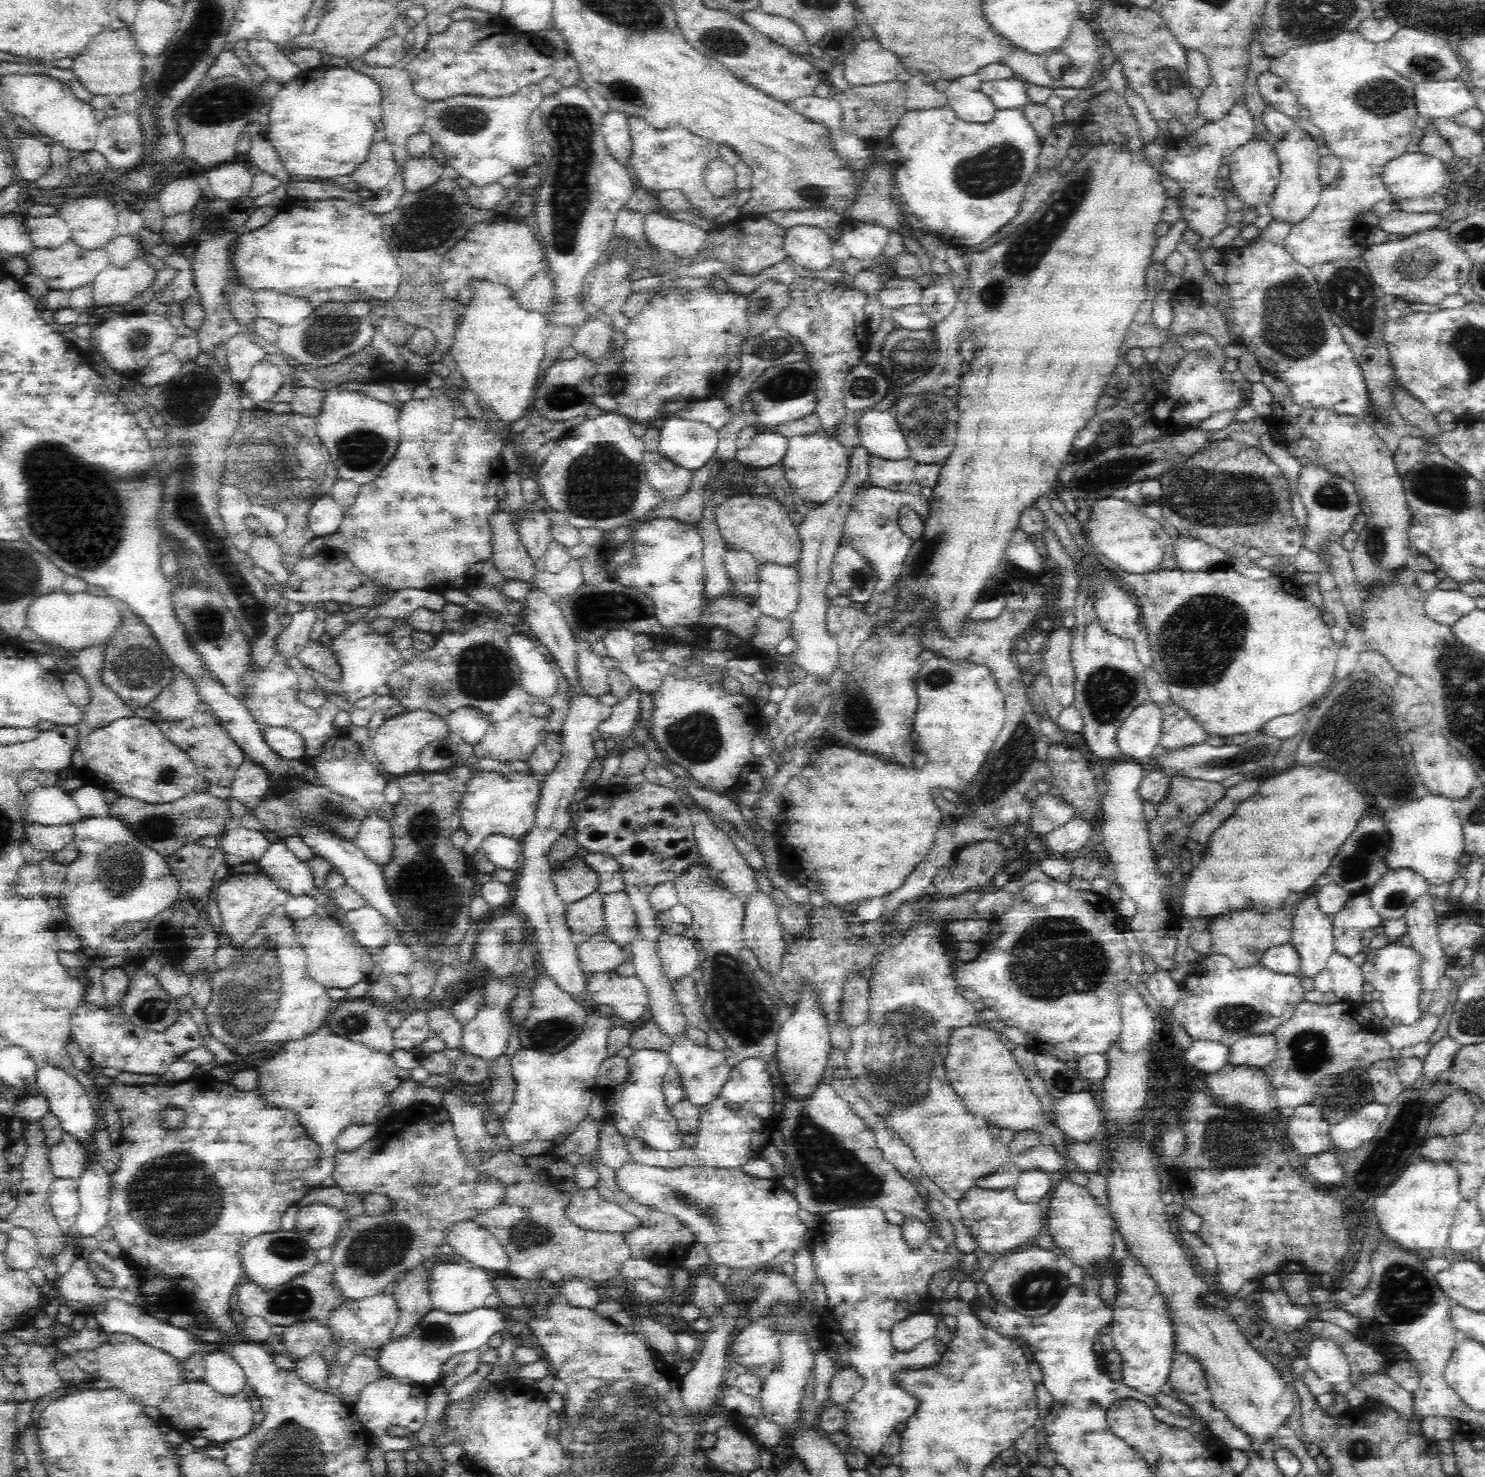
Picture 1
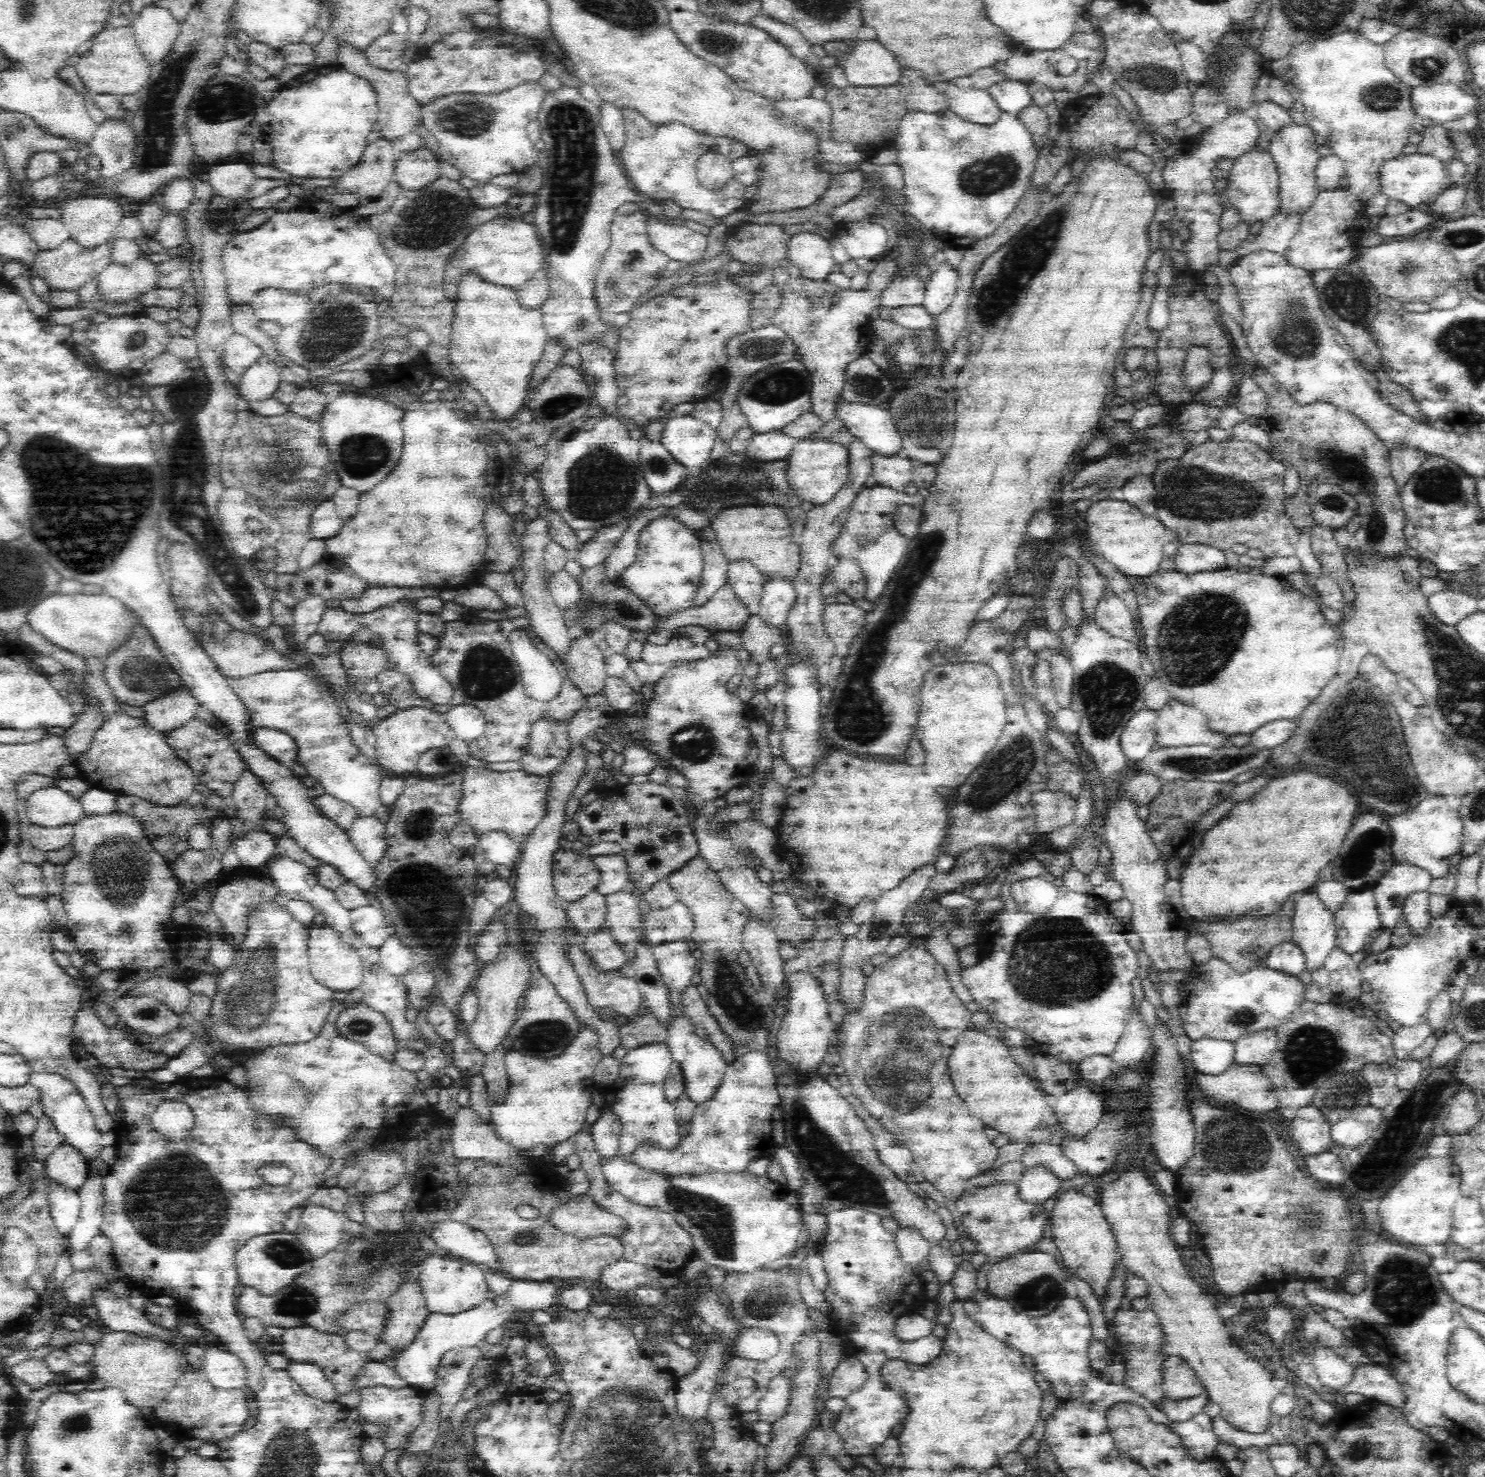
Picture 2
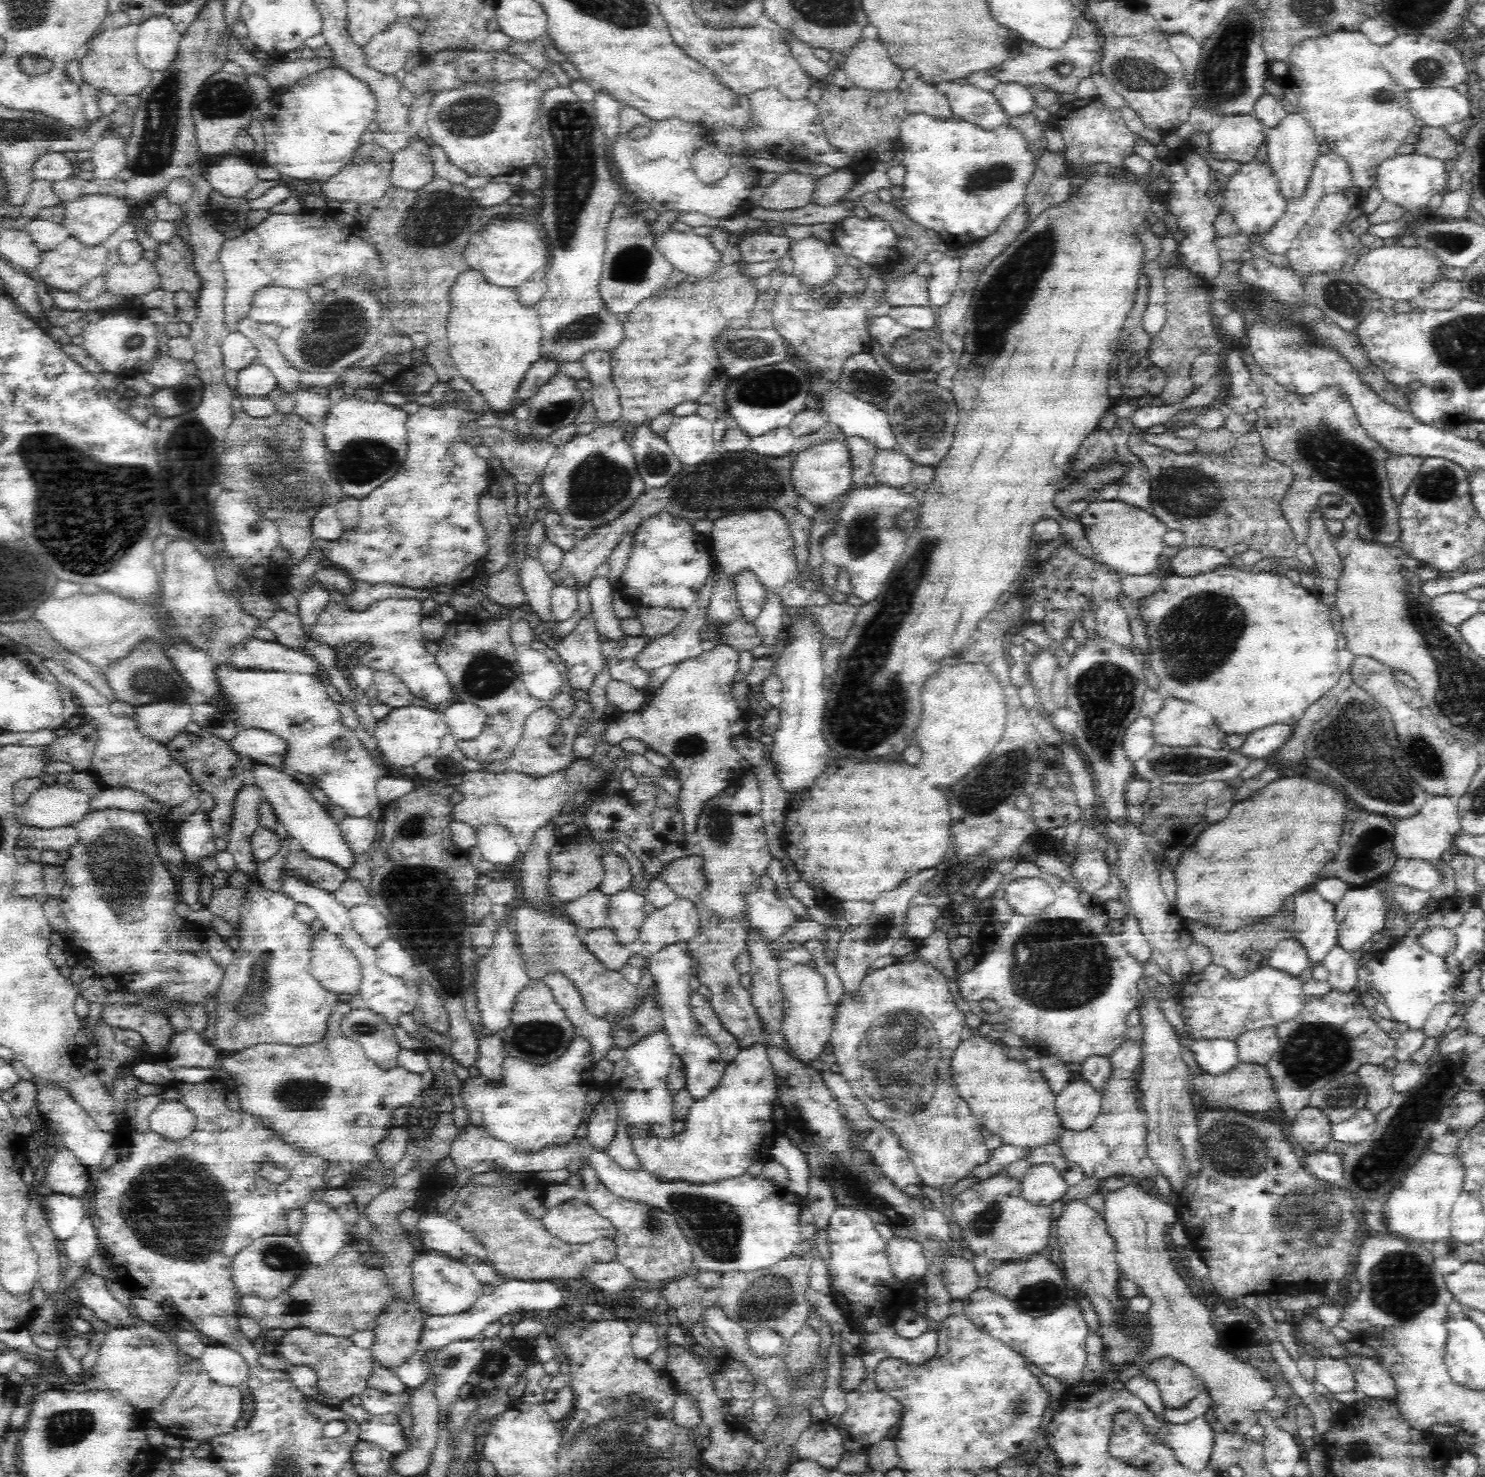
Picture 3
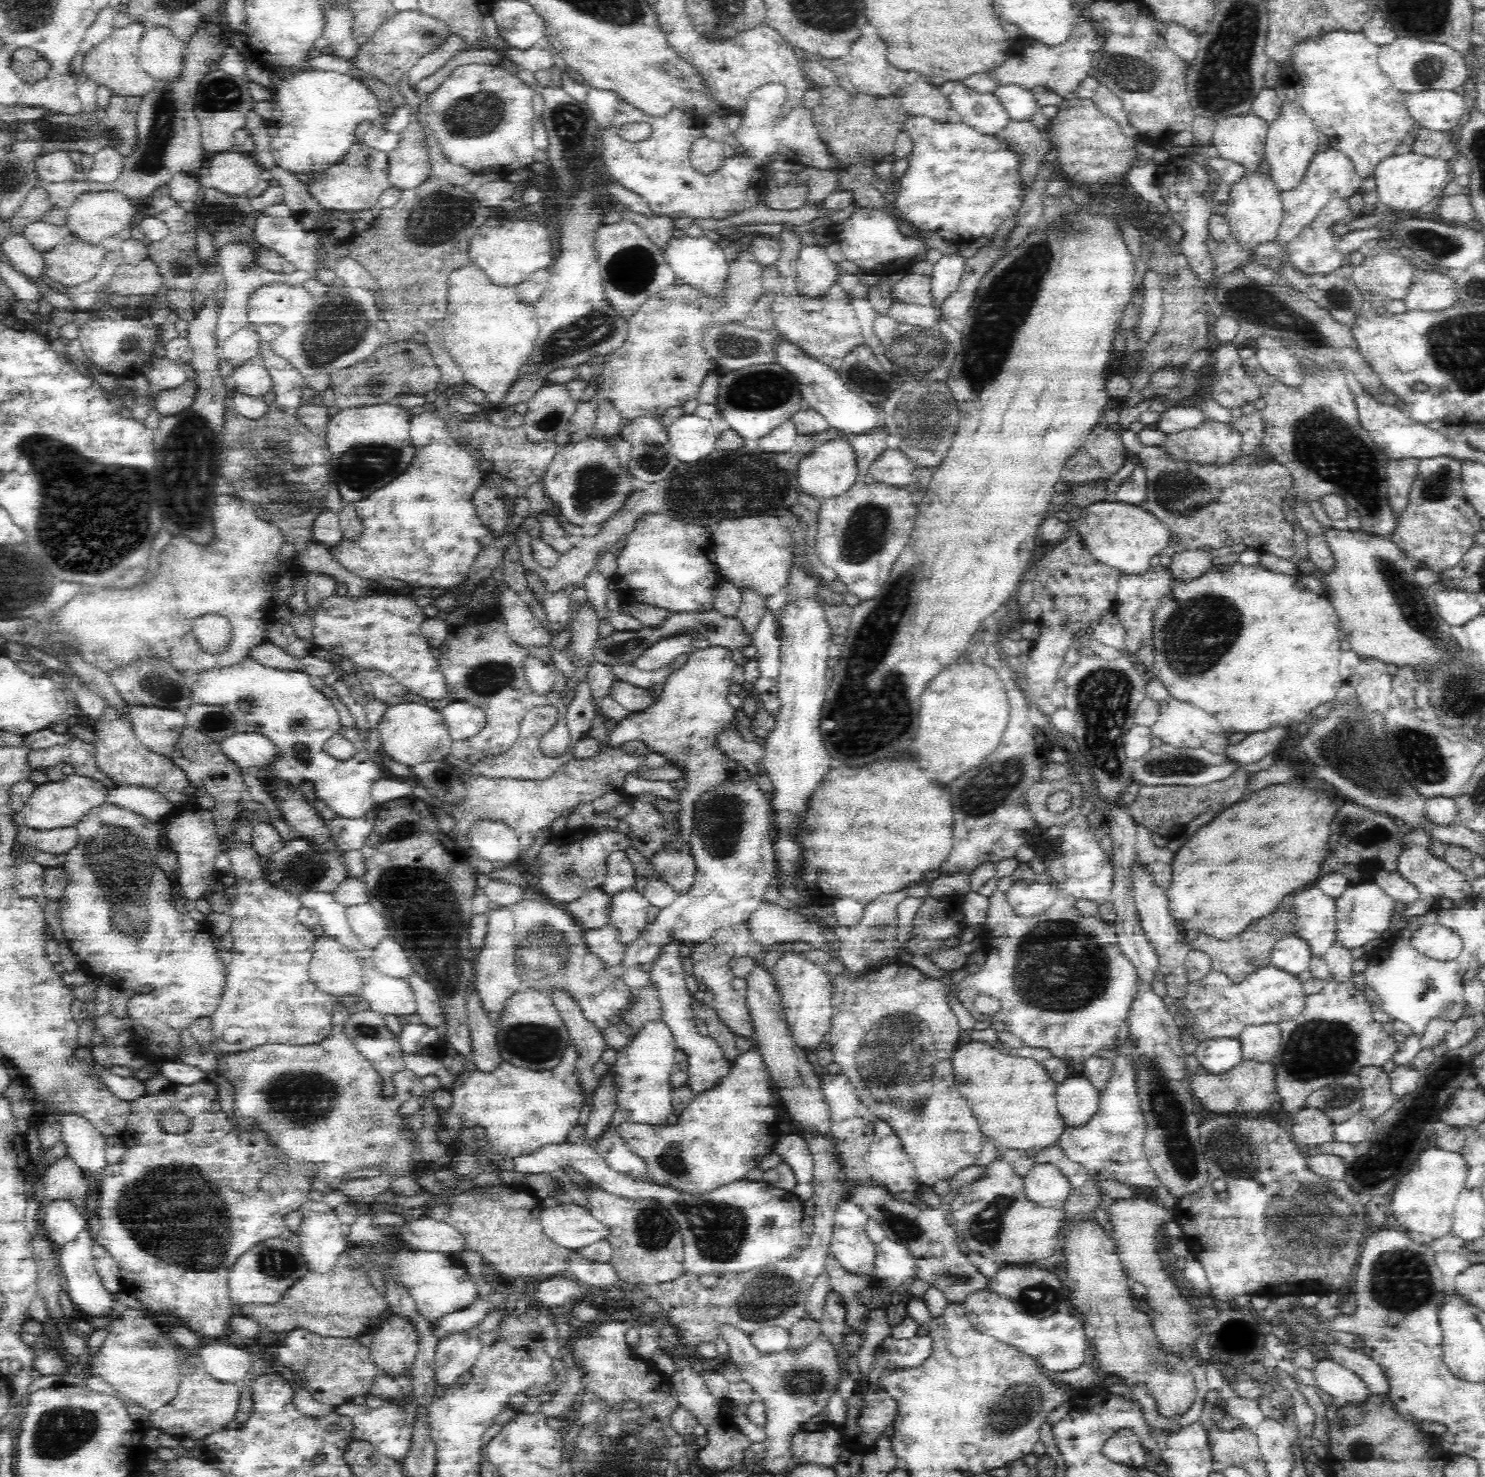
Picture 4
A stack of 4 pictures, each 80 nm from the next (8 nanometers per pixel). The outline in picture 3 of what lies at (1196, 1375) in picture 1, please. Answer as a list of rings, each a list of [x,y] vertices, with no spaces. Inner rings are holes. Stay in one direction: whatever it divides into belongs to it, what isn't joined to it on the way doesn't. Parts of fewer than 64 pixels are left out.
[[[1172,1357],[1152,1360],[1144,1366],[1142,1373],[1150,1375],[1157,1382],[1167,1410],[1186,1406],[1203,1389],[1192,1369]]]

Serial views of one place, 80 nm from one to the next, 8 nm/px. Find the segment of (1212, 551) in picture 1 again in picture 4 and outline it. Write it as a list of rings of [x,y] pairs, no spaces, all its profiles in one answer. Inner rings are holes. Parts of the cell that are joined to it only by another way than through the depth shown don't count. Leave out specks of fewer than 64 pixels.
[[[1177,549],[1175,555],[1165,563],[1173,579],[1182,579],[1183,582],[1190,582],[1190,579],[1198,578],[1215,568],[1212,552],[1202,549]]]

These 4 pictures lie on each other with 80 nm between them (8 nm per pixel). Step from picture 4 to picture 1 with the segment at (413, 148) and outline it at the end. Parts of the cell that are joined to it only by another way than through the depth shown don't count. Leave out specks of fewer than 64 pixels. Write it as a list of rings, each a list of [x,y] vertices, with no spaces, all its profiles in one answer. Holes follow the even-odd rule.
[[[430,154],[411,156],[404,166],[404,188],[410,193],[428,189],[441,178],[443,168]]]

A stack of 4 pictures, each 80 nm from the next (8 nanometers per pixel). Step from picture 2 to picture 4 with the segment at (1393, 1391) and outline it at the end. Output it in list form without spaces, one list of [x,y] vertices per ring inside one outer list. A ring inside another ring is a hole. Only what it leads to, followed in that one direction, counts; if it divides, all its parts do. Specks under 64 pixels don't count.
[[[1328,1343],[1328,1354],[1325,1355],[1325,1358],[1334,1359],[1356,1373],[1372,1395],[1388,1395],[1390,1381],[1388,1381],[1386,1373],[1375,1360],[1360,1350],[1354,1350],[1342,1344]]]

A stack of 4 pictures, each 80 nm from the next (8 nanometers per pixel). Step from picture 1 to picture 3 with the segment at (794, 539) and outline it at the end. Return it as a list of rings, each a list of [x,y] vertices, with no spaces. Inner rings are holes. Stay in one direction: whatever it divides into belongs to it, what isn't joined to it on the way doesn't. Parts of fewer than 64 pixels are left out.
[[[778,510],[735,511],[713,522],[712,548],[727,574],[752,569],[765,591],[781,590],[799,574],[797,546],[791,537],[789,523]]]

